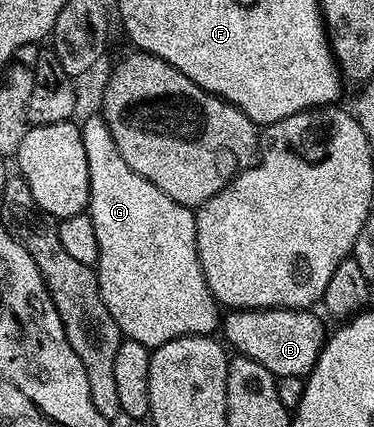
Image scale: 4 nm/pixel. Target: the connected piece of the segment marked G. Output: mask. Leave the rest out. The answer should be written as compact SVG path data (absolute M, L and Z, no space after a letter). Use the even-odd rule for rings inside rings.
M102 114L89 116L79 127L81 141L85 145L85 161L89 165L89 214L93 229L97 229L99 261L99 292L105 301L105 309L113 313L120 332L126 338L154 349L186 335L211 335L220 326L221 307L205 281L205 273L197 257L197 229L195 211L190 207L165 197L153 181L145 181L141 173L133 173L125 165L125 157L117 153L117 141L109 133Z

